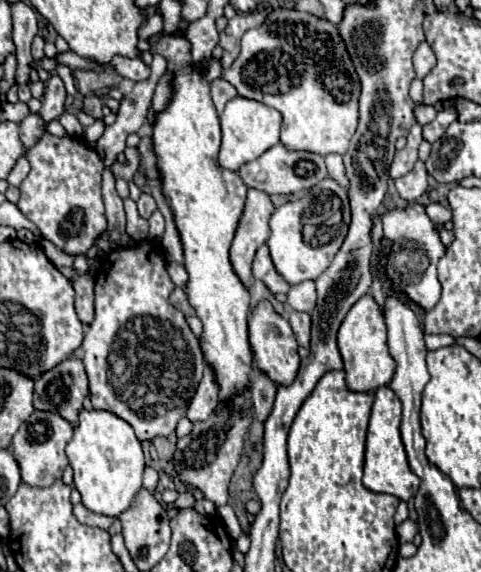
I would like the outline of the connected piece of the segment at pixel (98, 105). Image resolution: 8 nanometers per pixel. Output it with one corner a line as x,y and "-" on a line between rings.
88,96
88,98
84,98
84,112
86,114
90,114
92,118
102,118
102,102
100,102
100,98
96,98
96,96

